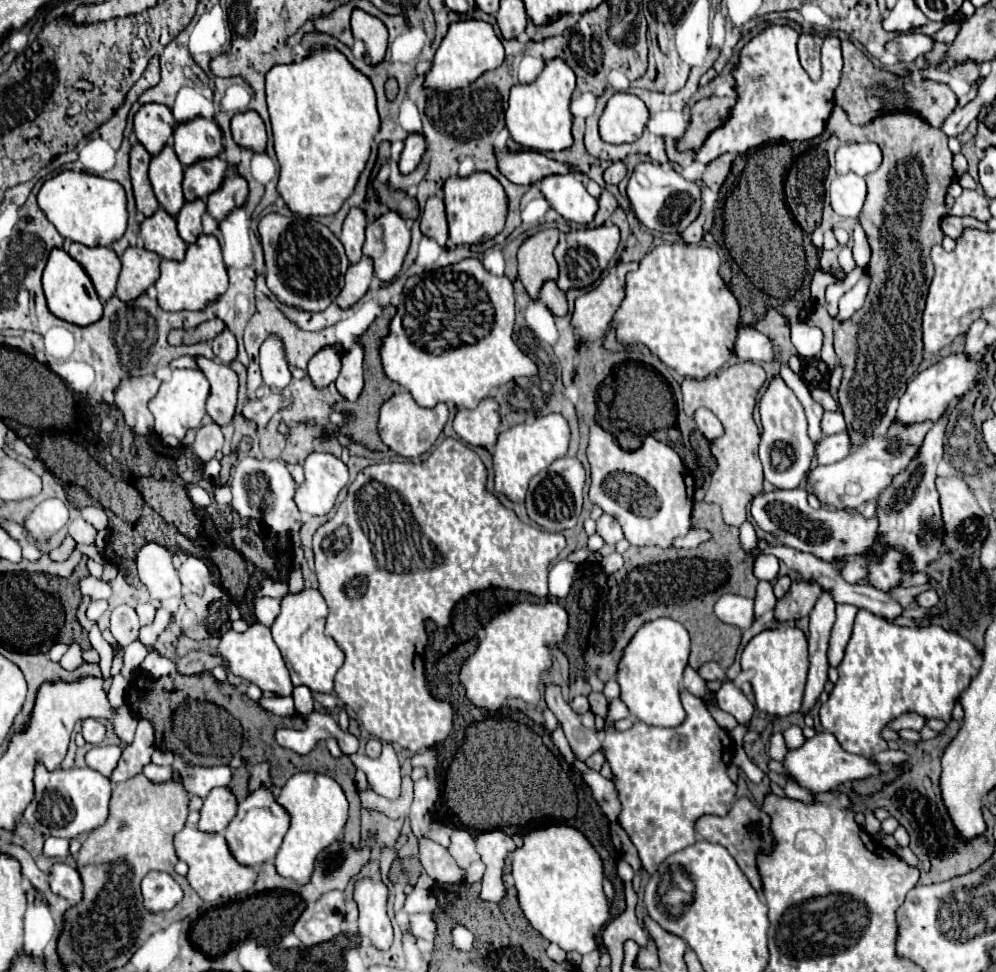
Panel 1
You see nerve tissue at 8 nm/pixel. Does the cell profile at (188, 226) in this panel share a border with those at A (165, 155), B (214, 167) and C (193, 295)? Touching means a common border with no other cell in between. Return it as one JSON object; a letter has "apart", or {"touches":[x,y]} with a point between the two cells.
{"A":{"touches":[179,209]},"B":{"touches":[195,199]},"C":{"touches":[195,239]}}

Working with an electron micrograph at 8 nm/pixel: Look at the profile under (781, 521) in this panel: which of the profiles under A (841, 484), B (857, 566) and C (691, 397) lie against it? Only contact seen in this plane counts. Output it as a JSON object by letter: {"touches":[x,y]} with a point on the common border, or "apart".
{"A":{"touches":[838,509]},"B":{"touches":[858,554]},"C":{"touches":[753,496]}}

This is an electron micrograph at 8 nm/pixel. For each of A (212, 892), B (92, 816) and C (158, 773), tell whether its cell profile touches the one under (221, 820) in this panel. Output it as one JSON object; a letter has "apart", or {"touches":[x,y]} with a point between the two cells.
{"A":{"touches":[208,831]},"B":"apart","C":"apart"}

